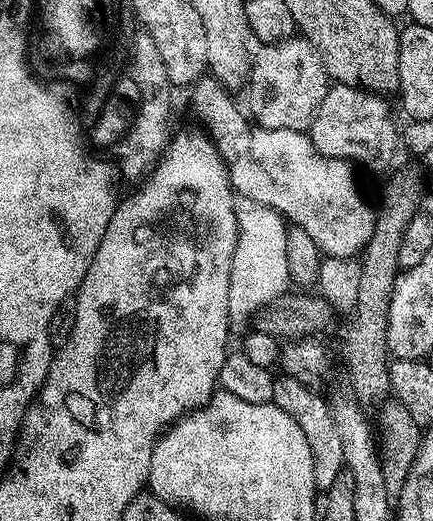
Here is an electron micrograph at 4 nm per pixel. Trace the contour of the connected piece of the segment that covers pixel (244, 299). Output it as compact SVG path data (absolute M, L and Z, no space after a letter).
M242 197L235 200L235 217L237 219L237 239L233 249L233 265L229 269L229 317L232 328L238 329L267 303L277 296L285 294L292 286L288 262L285 261L285 239L288 224L279 212L271 207L261 205L252 199Z

